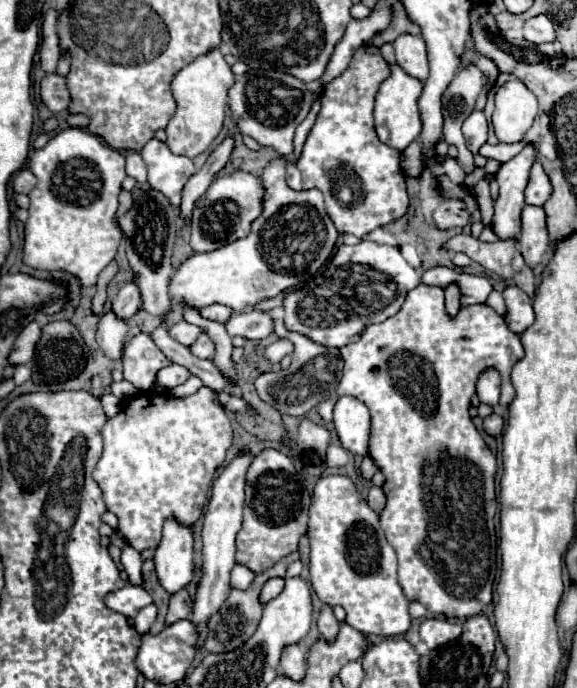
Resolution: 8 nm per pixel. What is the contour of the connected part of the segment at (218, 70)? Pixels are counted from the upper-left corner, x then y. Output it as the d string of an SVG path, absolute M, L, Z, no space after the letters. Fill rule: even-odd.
M214 48L214 50L198 56L194 62L184 66L174 76L172 94L176 98L178 108L166 126L166 136L168 136L166 146L174 154L196 158L220 134L226 104L228 104L228 90L232 88L232 84L234 84L234 74L232 74L230 66L226 64L220 48Z

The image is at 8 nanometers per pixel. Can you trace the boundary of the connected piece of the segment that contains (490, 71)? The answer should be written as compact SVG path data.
M481 56L476 63L477 67L481 70L481 72L486 76L486 80L488 80L488 84L492 86L498 77L498 68L496 65L488 58Z

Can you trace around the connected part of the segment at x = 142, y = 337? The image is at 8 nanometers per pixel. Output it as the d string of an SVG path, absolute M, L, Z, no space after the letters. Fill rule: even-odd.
M138 334L124 346L124 380L136 390L150 390L156 382L156 374L170 364L148 334Z

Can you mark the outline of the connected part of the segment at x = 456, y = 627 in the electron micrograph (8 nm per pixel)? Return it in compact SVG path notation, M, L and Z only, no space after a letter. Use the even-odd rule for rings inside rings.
M428 618L420 626L420 638L428 644L428 648L438 648L450 640L456 640L462 634L460 624L452 624L446 618Z

